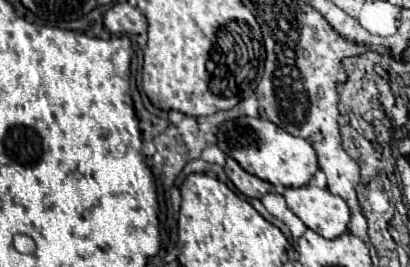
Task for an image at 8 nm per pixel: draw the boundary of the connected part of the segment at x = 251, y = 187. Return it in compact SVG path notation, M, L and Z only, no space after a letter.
M232 157L226 159L226 165L224 165L224 171L228 175L228 179L236 185L238 191L242 191L246 197L256 197L256 199L262 199L270 189L272 185L268 181L262 181L258 179L256 175L250 175L246 173Z

